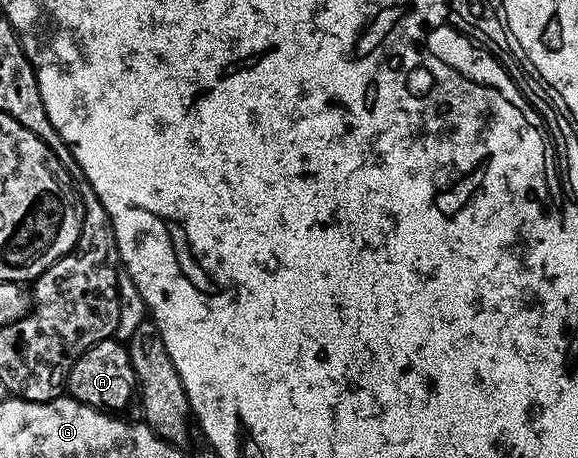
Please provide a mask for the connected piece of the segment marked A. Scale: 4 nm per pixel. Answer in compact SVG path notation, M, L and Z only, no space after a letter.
M117 338L96 342L84 354L80 354L66 380L65 391L71 400L79 400L81 404L119 418L134 418L140 412L138 379L132 370L132 358L125 343Z

